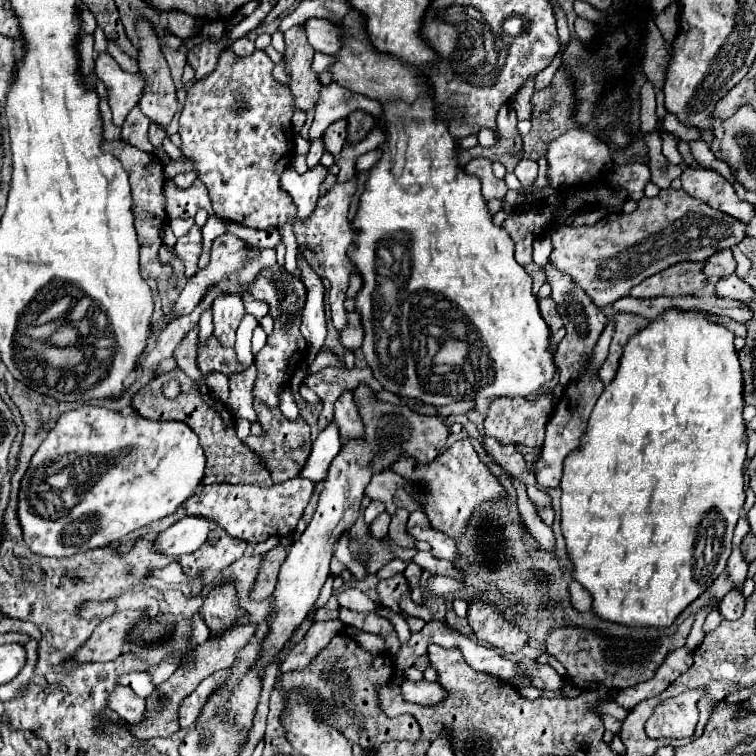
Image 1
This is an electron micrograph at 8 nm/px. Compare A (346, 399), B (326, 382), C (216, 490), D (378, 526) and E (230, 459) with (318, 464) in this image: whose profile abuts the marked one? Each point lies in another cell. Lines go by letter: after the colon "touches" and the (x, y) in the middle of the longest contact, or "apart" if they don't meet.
A: touches (338, 430)
B: touches (326, 425)
C: touches (308, 478)
D: apart
E: apart

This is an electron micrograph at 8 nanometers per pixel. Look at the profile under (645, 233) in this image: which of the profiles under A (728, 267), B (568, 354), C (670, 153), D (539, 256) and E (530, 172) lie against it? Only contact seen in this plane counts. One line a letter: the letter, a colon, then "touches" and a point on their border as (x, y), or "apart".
A: touches (715, 252)
B: touches (575, 283)
C: apart
D: touches (551, 247)
E: apart

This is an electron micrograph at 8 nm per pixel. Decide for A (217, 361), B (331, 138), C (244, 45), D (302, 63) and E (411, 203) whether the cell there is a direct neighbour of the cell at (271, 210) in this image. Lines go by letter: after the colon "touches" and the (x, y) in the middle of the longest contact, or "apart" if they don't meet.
A: apart
B: apart
C: touches (241, 55)
D: touches (292, 96)
E: apart

